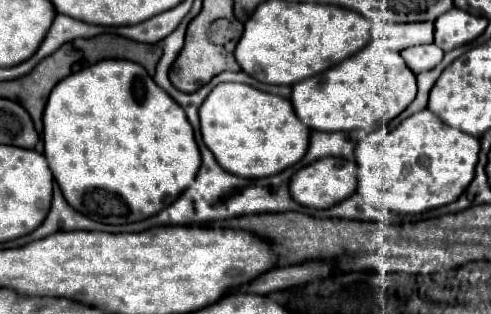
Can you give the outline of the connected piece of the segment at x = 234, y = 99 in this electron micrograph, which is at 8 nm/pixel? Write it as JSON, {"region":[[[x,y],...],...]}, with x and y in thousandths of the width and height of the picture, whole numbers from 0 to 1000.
{"region":[[[446,268],[434,280],[434,293],[418,312],[409,350],[409,433],[418,465],[434,484],[450,535],[466,541],[470,554],[483,554],[491,567],[544,567],[556,554],[576,548],[580,535],[605,522],[629,465],[633,414],[605,376],[593,325],[585,312],[532,293],[507,268]]]}

